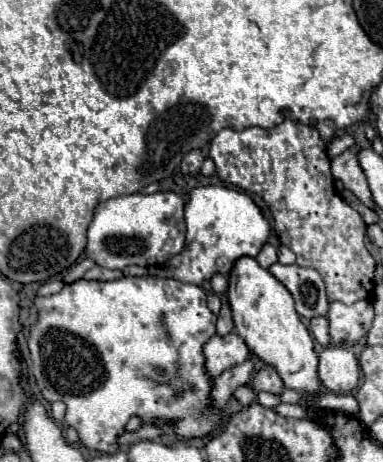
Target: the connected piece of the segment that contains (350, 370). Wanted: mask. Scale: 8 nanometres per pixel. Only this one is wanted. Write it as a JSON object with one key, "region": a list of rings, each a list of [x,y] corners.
{"region":[[[333,346],[319,354],[317,368],[321,384],[335,394],[349,394],[359,384],[359,364],[351,350]]]}

